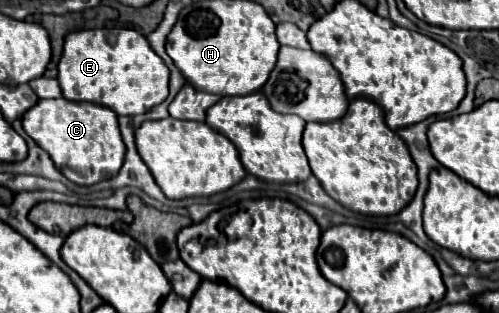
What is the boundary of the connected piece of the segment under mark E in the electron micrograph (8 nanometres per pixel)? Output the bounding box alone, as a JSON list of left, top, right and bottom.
[58,28,168,116]

